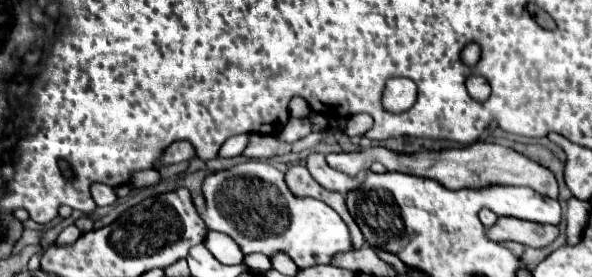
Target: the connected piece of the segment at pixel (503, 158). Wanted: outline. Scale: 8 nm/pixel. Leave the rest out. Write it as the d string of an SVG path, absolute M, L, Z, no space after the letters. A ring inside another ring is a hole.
M476 141L470 147L454 147L454 149L444 149L444 151L420 151L412 155L390 151L390 171L436 179L448 189L462 189L462 187L476 189L476 187L484 187L492 183L524 185L524 187L532 187L534 191L546 197L558 199L558 181L550 169L542 167L540 163L528 159L526 155L514 149L492 145L492 143L482 143L482 141Z

